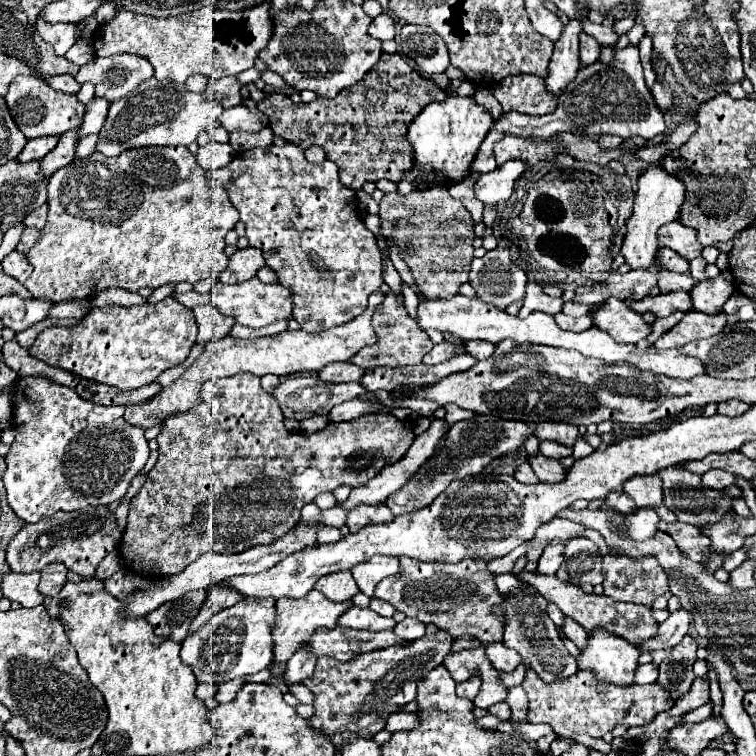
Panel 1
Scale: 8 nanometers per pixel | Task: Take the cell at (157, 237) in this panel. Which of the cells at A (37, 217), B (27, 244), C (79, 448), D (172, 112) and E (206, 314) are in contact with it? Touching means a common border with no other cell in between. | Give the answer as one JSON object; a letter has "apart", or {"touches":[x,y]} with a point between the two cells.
{"A":{"touches":[47,215]},"B":{"touches":[36,243]},"C":"apart","D":{"touches":[148,146]},"E":"apart"}

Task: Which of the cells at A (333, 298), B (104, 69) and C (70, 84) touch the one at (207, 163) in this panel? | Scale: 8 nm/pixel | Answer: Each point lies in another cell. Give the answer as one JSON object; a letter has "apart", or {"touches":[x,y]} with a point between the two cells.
{"A":{"touches":[222,166]},"B":"apart","C":"apart"}

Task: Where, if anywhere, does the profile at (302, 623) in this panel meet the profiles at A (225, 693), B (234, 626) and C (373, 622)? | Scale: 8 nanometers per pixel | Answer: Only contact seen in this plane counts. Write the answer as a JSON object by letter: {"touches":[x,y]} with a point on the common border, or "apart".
{"A":"apart","B":{"touches":[272,631]},"C":{"touches":[343,613]}}

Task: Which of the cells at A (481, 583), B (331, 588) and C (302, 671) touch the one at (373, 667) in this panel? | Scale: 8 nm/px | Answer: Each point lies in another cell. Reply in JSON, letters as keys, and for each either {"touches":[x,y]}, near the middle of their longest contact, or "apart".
{"A":{"touches":[448,632]},"B":"apart","C":{"touches":[312,673]}}

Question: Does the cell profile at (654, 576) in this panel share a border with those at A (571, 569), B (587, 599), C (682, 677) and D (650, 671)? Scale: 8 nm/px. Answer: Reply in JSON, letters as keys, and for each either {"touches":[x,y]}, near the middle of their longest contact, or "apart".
{"A":{"touches":[601,570]},"B":{"touches":[626,601]},"C":"apart","D":"apart"}

